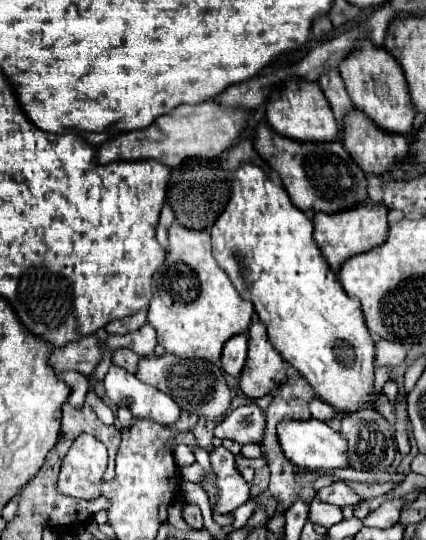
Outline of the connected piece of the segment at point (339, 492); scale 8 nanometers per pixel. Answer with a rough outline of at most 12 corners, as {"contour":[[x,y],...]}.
{"contour":[[334,482],[318,492],[322,502],[352,506],[362,498],[346,484]]}

